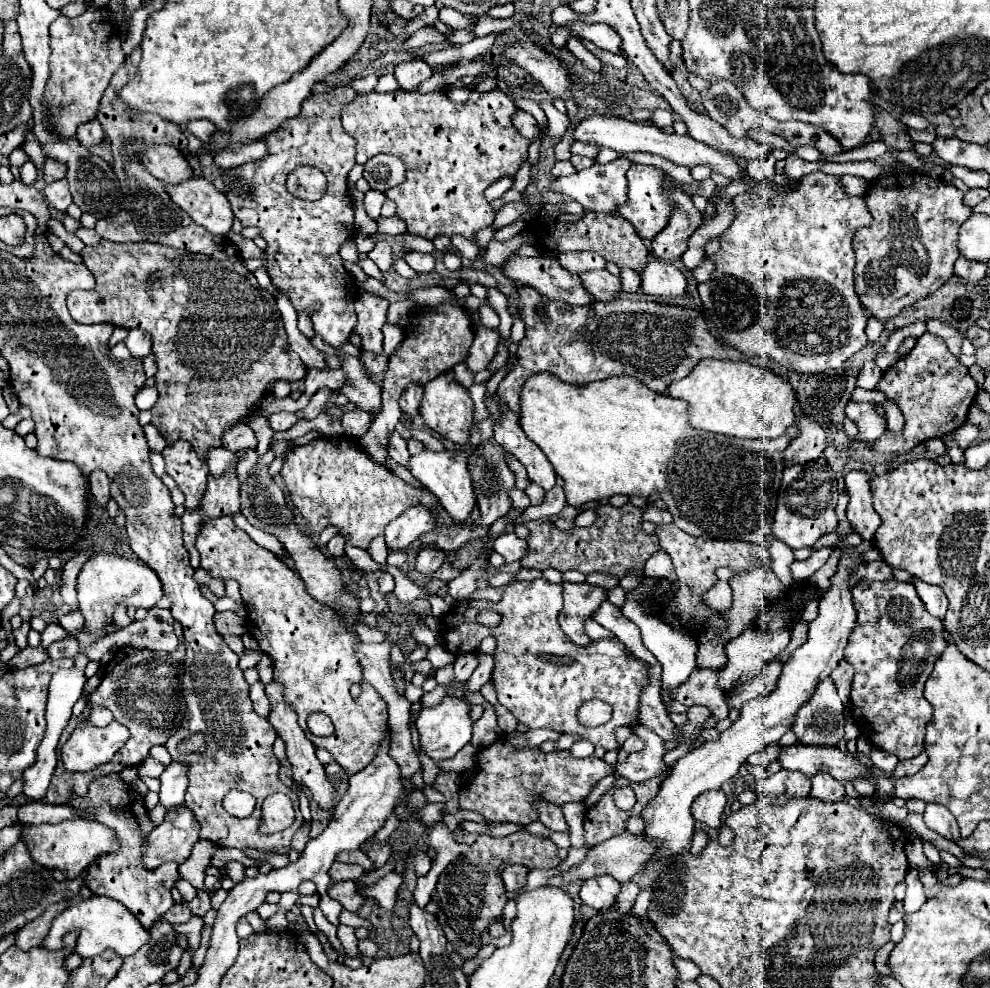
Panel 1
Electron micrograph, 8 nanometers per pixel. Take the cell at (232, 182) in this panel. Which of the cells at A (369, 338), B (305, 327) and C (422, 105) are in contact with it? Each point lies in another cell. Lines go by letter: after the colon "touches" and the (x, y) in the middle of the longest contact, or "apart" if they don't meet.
A: touches (355, 311)
B: touches (311, 324)
C: touches (347, 131)

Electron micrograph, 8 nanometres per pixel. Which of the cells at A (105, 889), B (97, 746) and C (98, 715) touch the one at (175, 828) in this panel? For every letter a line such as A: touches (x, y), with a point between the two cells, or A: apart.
A: touches (142, 853)
B: apart
C: apart

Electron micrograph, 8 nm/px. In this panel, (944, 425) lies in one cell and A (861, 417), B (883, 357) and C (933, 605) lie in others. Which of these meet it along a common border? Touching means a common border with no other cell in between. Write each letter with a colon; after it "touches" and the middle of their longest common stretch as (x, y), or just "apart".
A: touches (880, 435)
B: touches (892, 365)
C: apart

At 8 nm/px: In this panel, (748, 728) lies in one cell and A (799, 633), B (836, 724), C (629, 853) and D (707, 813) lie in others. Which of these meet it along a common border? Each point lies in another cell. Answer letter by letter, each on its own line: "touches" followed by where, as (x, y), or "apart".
A: touches (800, 645)
B: touches (806, 700)
C: touches (654, 840)
D: touches (696, 797)

